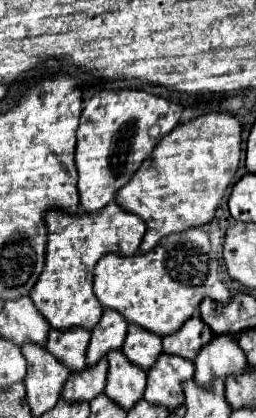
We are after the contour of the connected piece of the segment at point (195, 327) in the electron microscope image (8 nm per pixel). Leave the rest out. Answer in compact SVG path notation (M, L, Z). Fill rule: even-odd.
M195 313L187 323L181 333L175 333L173 337L165 337L163 341L163 353L167 355L177 355L187 361L195 361L199 351L213 339L209 335L209 327L203 325L199 313Z

